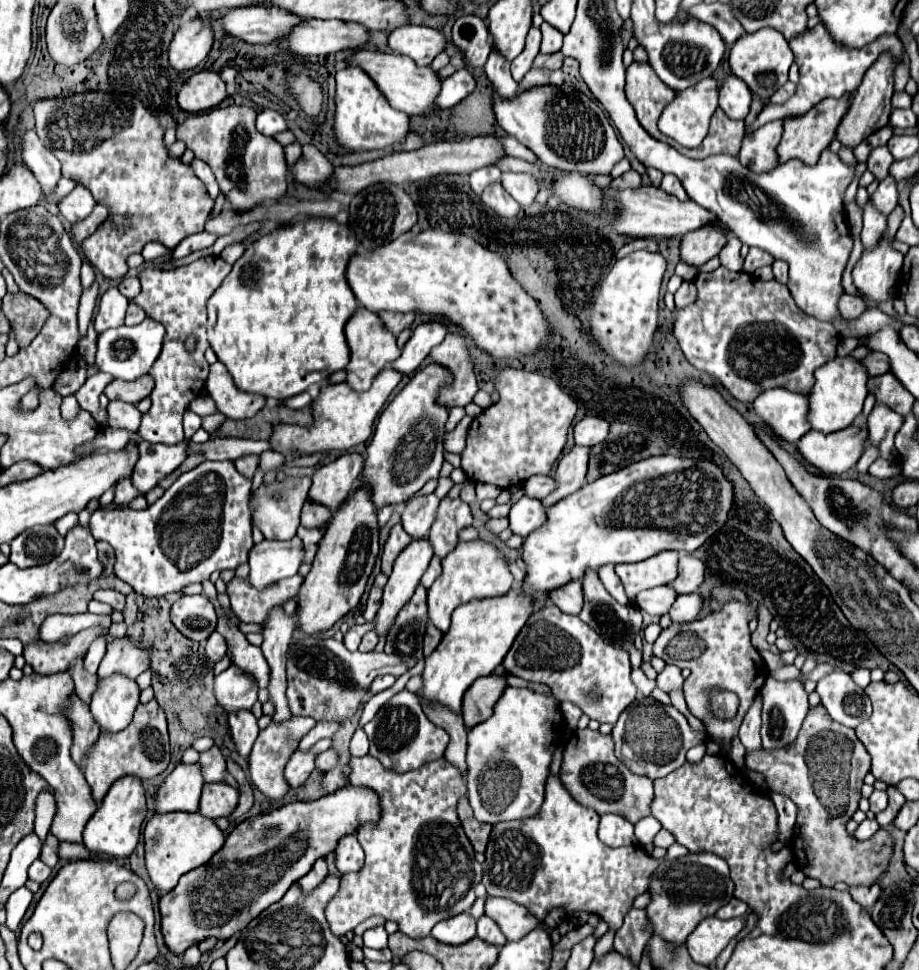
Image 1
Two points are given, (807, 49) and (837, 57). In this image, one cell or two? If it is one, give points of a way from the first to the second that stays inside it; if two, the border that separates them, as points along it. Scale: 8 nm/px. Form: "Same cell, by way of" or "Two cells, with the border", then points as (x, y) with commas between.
Same cell, by way of (817, 62)

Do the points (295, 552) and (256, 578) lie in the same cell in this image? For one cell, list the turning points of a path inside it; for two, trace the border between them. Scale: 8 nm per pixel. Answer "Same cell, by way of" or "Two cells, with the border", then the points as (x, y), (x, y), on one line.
Same cell, by way of (275, 565)

